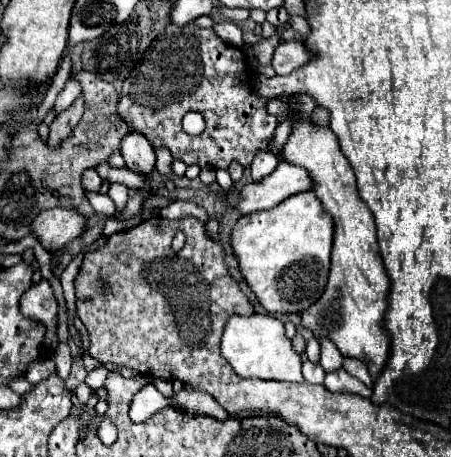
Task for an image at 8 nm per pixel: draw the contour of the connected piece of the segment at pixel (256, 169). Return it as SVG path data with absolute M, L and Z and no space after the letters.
M259 150L251 162L251 176L255 182L259 182L263 176L271 174L279 164L279 158L271 150Z

